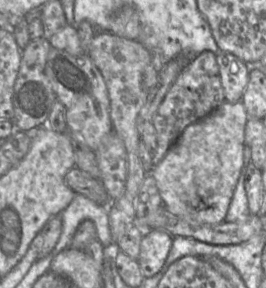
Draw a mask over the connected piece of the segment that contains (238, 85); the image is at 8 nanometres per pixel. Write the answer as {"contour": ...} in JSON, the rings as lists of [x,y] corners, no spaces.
{"contour":[[[219,51],[216,59],[225,101],[229,103],[241,101],[249,81],[250,65],[224,51]]]}

